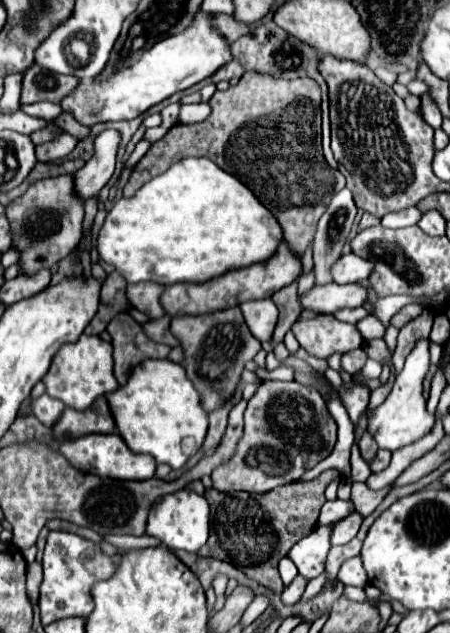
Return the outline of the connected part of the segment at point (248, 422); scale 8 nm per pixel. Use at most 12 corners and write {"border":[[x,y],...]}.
{"border":[[263,381],[223,493],[297,481],[337,443],[317,389]]}

